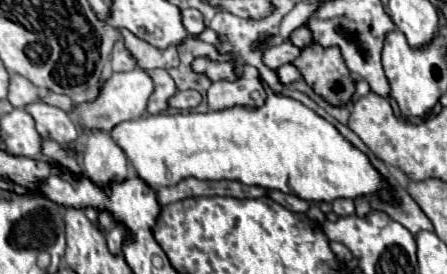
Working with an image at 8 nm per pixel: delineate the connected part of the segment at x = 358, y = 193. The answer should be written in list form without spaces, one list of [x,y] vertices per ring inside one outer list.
[[[269,92],[265,104],[261,108],[243,108],[233,106],[219,112],[185,112],[185,114],[157,114],[157,116],[141,116],[137,120],[121,122],[111,130],[113,140],[125,150],[127,160],[137,170],[139,178],[145,180],[151,188],[171,186],[183,178],[199,178],[199,180],[235,180],[245,186],[261,186],[267,190],[281,190],[283,194],[293,194],[307,202],[333,202],[337,198],[371,198],[379,196],[379,200],[387,204],[399,204],[395,196],[395,188],[387,182],[387,178],[373,166],[369,156],[355,148],[331,122],[315,114],[311,108],[301,102],[277,96]]]

